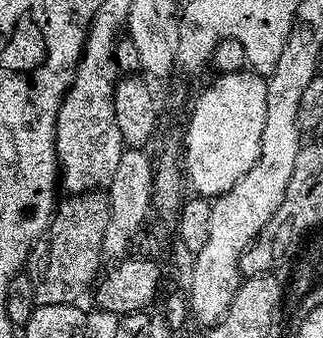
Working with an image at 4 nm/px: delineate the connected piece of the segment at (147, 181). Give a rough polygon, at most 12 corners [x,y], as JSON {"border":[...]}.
{"border":[[123,147],[105,193],[102,255],[127,259],[151,215],[155,161]]}

